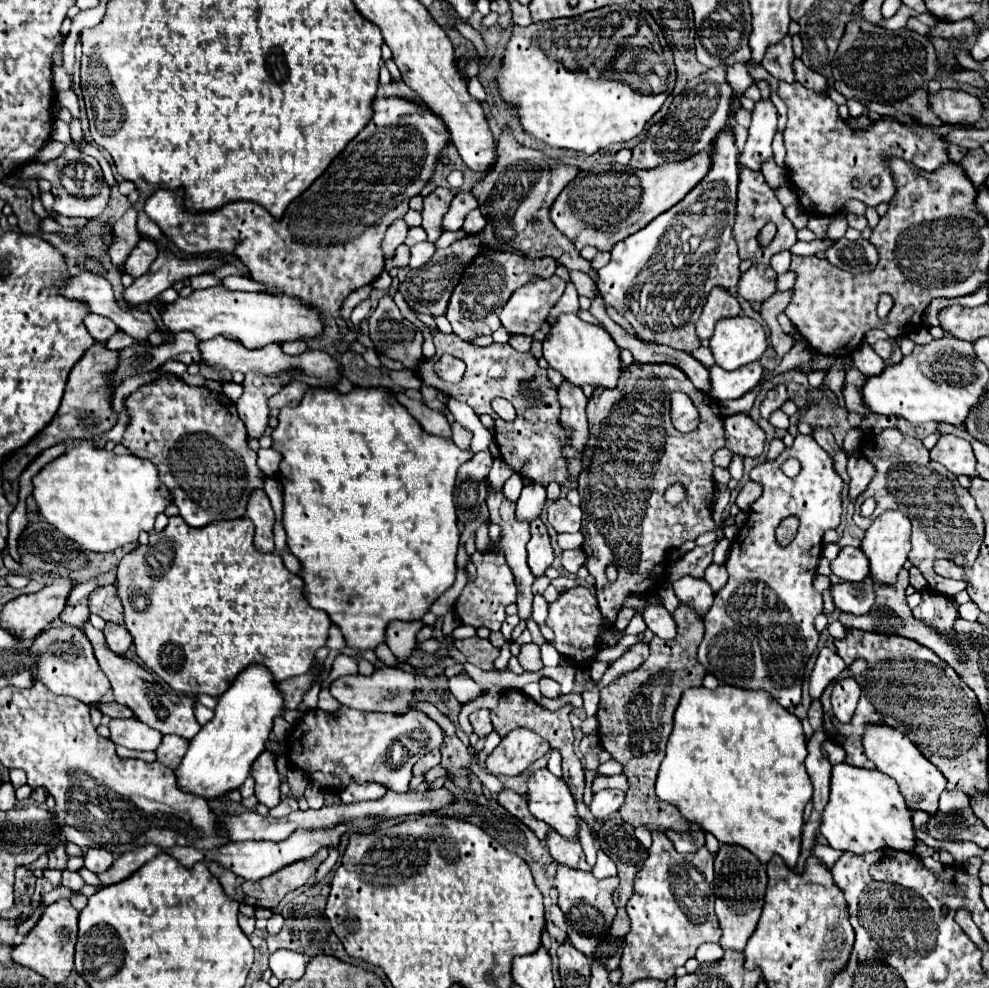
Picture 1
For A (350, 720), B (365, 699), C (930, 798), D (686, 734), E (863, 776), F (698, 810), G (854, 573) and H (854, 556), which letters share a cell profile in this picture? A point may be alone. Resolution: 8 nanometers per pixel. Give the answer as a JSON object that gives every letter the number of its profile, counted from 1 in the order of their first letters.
{"A":1,"B":2,"C":3,"D":4,"E":5,"F":4,"G":6,"H":6}

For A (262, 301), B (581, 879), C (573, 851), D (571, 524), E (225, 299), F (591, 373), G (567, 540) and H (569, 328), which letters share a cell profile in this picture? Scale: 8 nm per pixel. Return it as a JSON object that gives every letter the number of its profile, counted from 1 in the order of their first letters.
{"A":1,"B":2,"C":3,"D":4,"E":1,"F":5,"G":6,"H":5}

